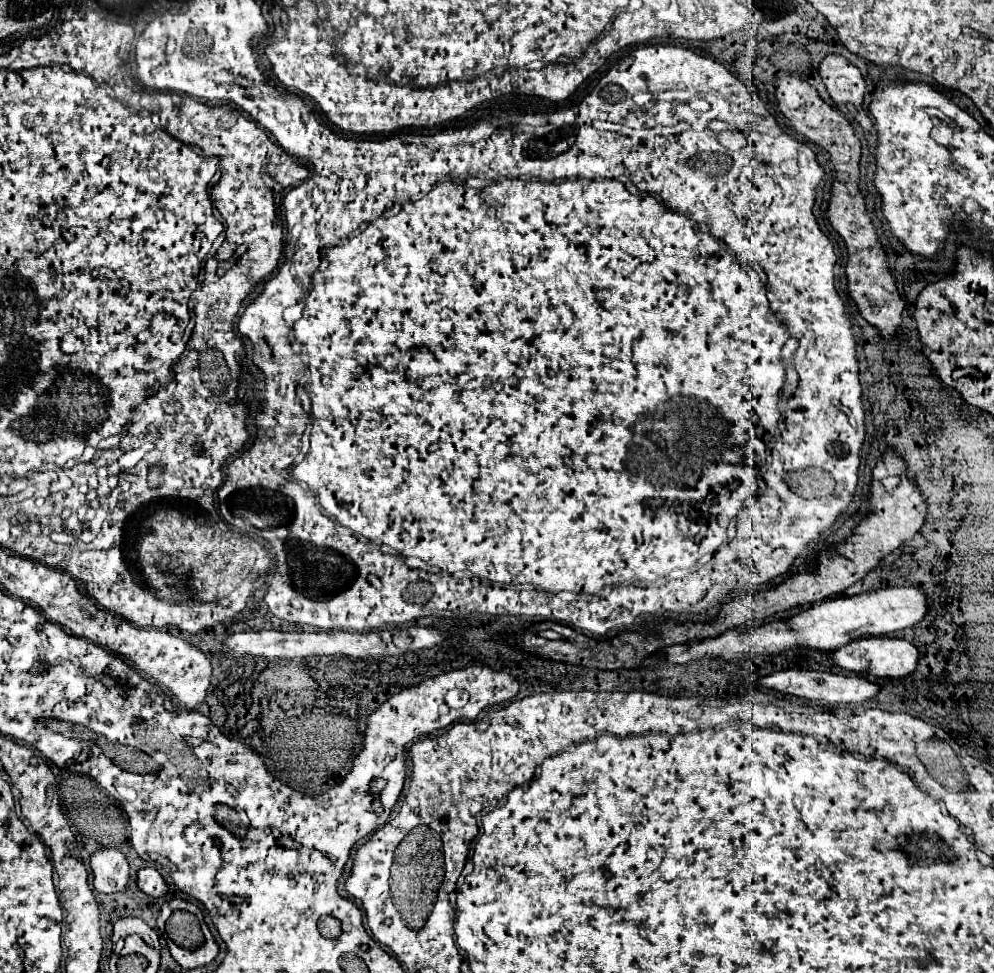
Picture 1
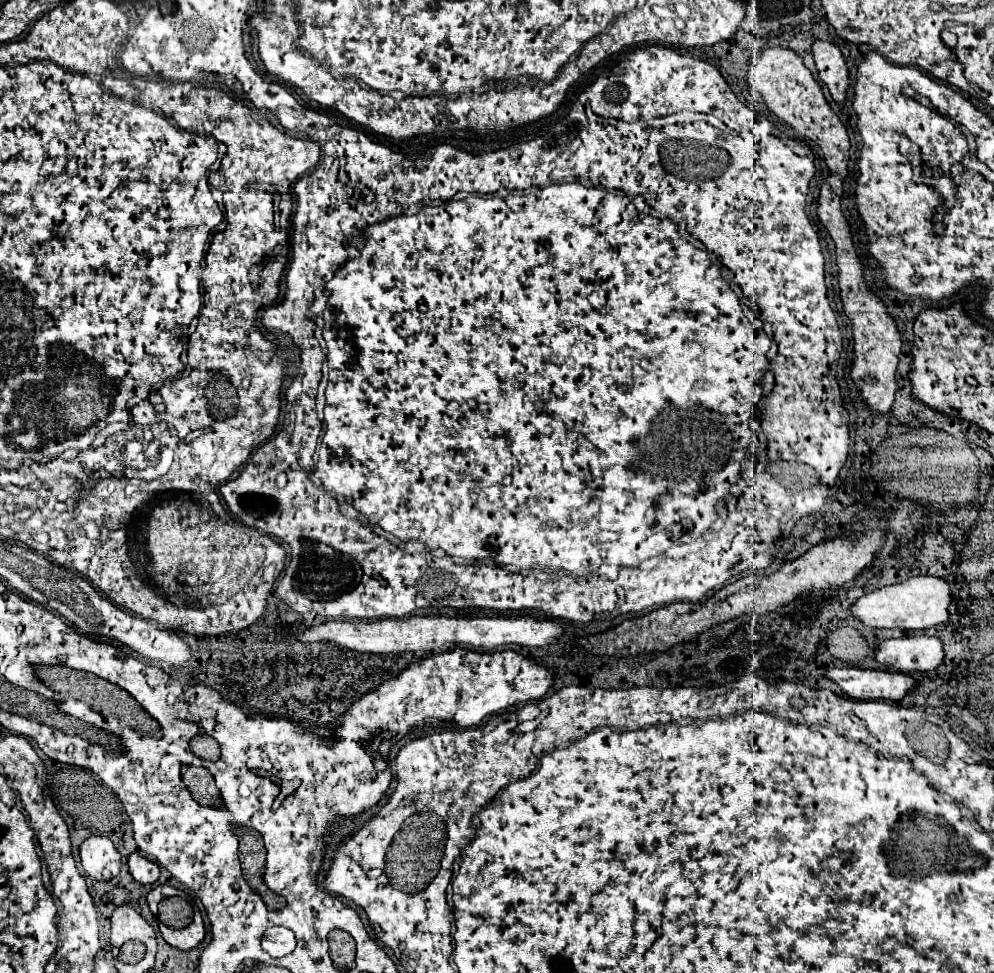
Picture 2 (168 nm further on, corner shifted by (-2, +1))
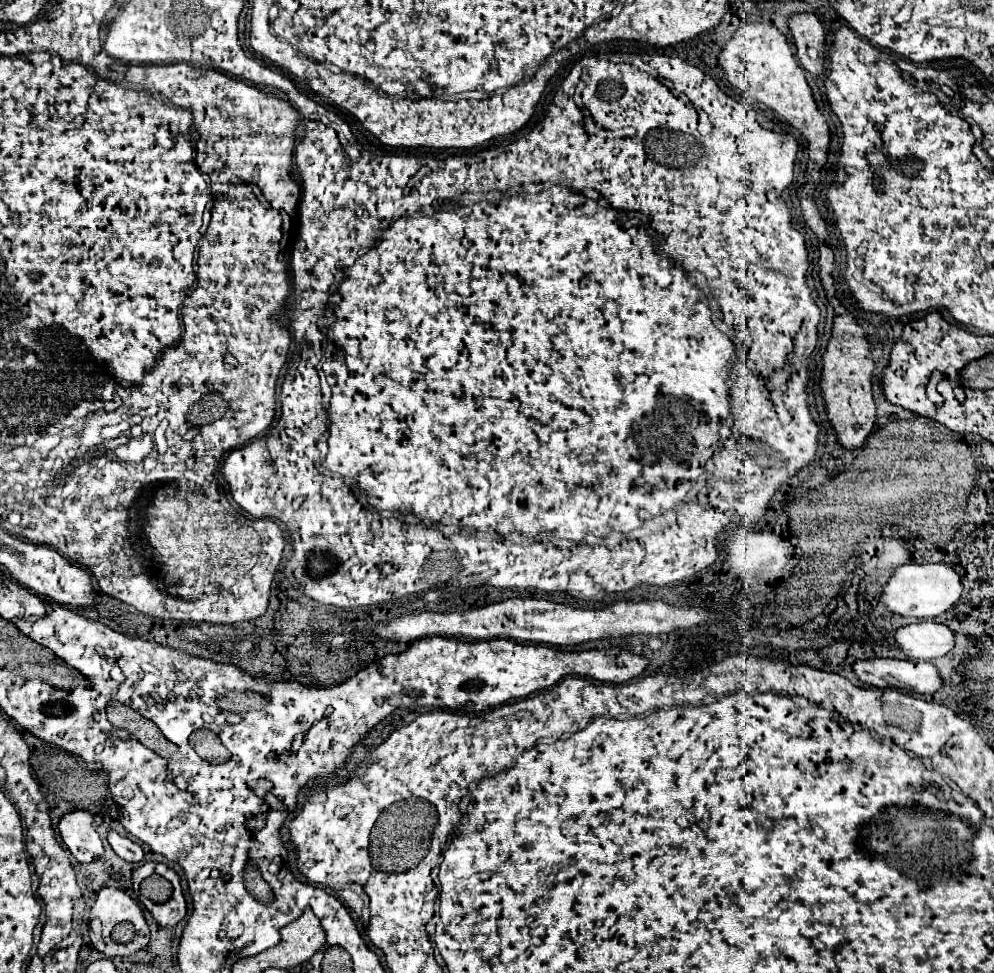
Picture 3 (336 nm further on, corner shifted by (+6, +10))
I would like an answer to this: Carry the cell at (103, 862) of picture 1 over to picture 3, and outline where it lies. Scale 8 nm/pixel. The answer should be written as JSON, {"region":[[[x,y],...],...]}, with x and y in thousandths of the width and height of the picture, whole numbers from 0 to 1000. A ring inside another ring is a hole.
{"region":[[[74,834],[60,842],[60,858],[78,887],[91,887],[105,879],[103,862],[95,852],[95,840],[89,834]]]}

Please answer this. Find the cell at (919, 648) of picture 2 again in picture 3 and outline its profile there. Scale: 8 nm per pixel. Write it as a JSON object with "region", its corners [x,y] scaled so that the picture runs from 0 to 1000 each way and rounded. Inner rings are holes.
{"region":[[[926,638],[905,644],[901,649],[901,663],[913,677],[938,679],[952,673],[960,665],[960,651],[952,642]]]}

